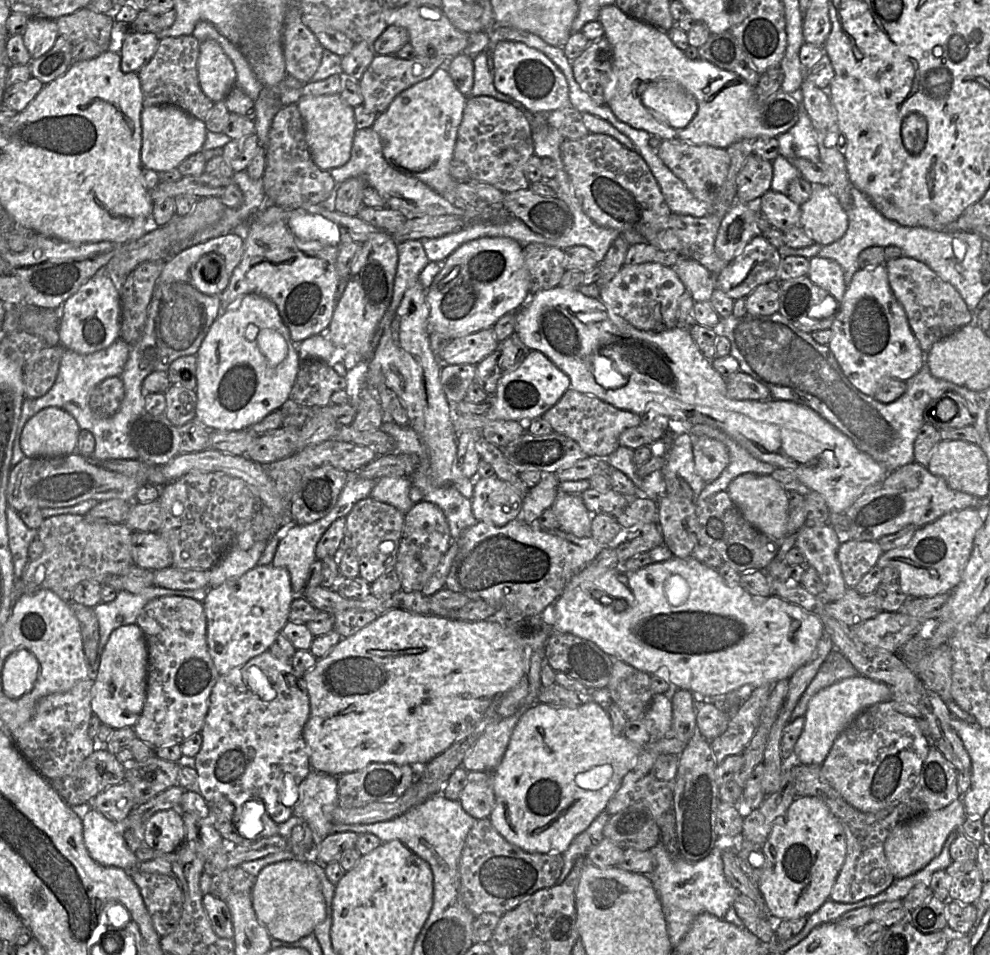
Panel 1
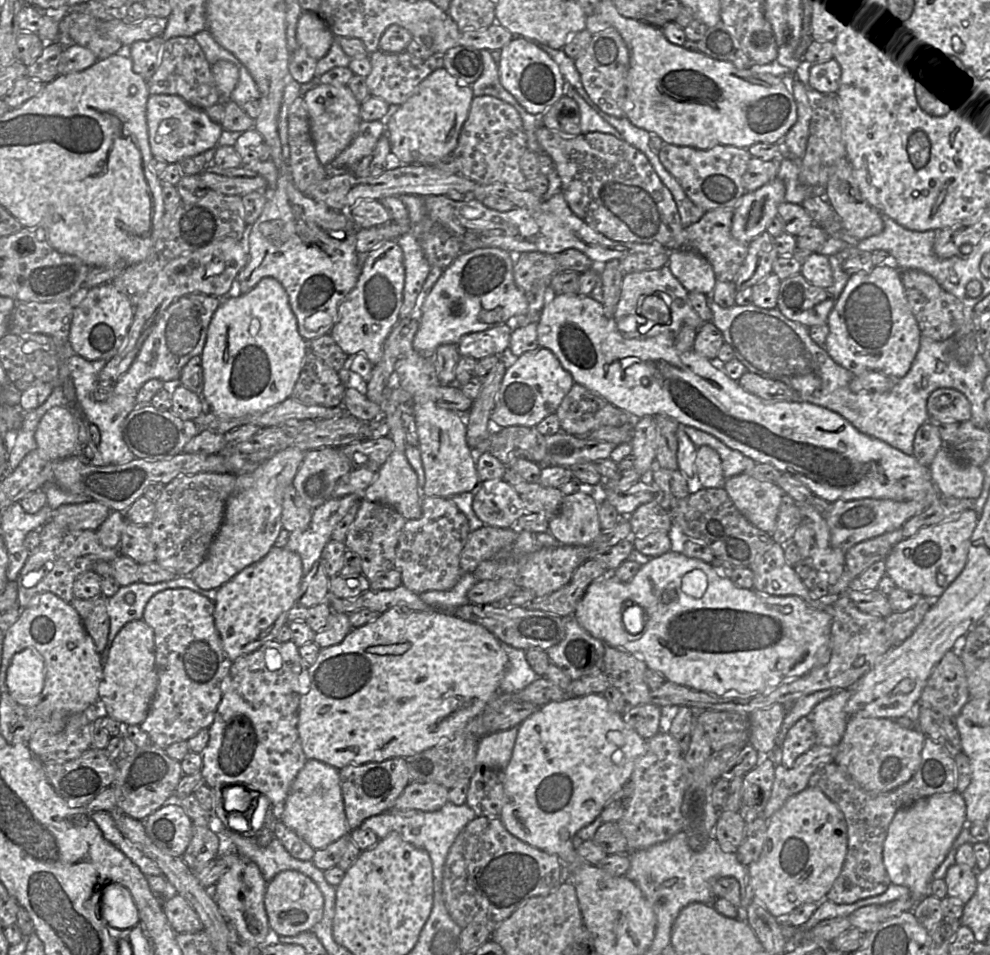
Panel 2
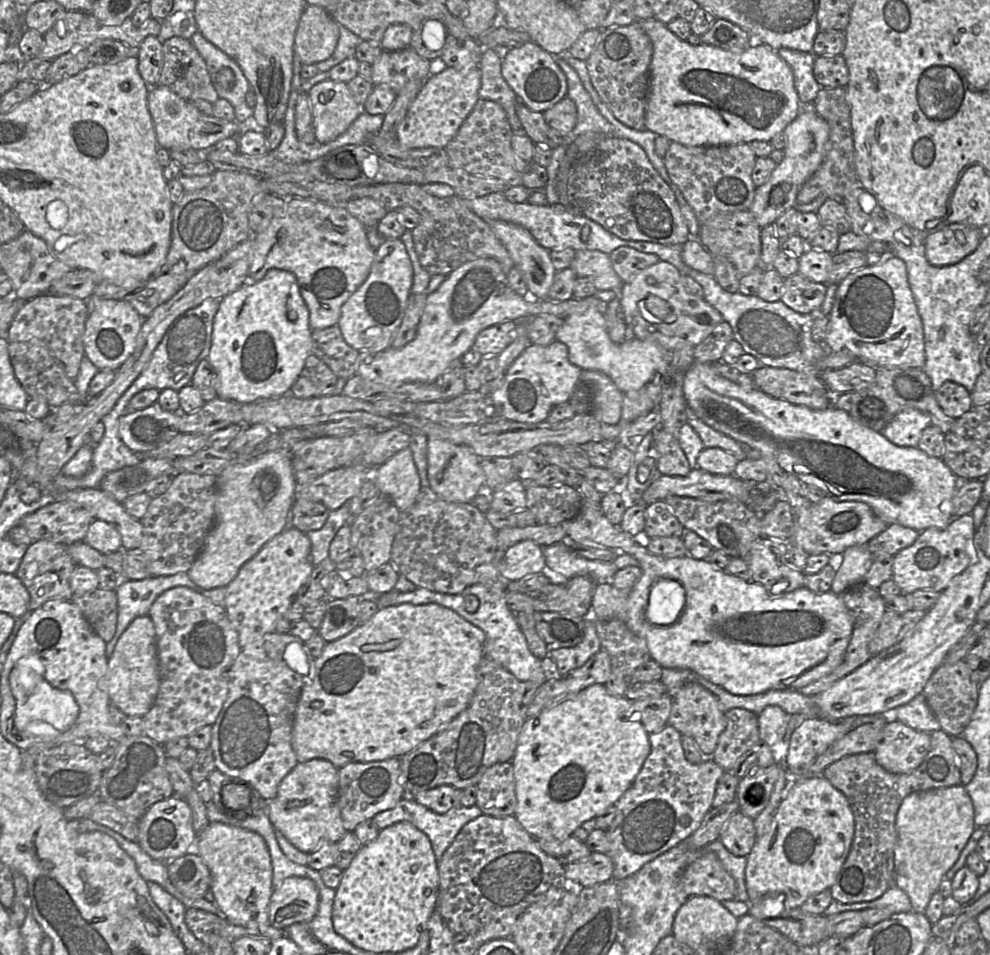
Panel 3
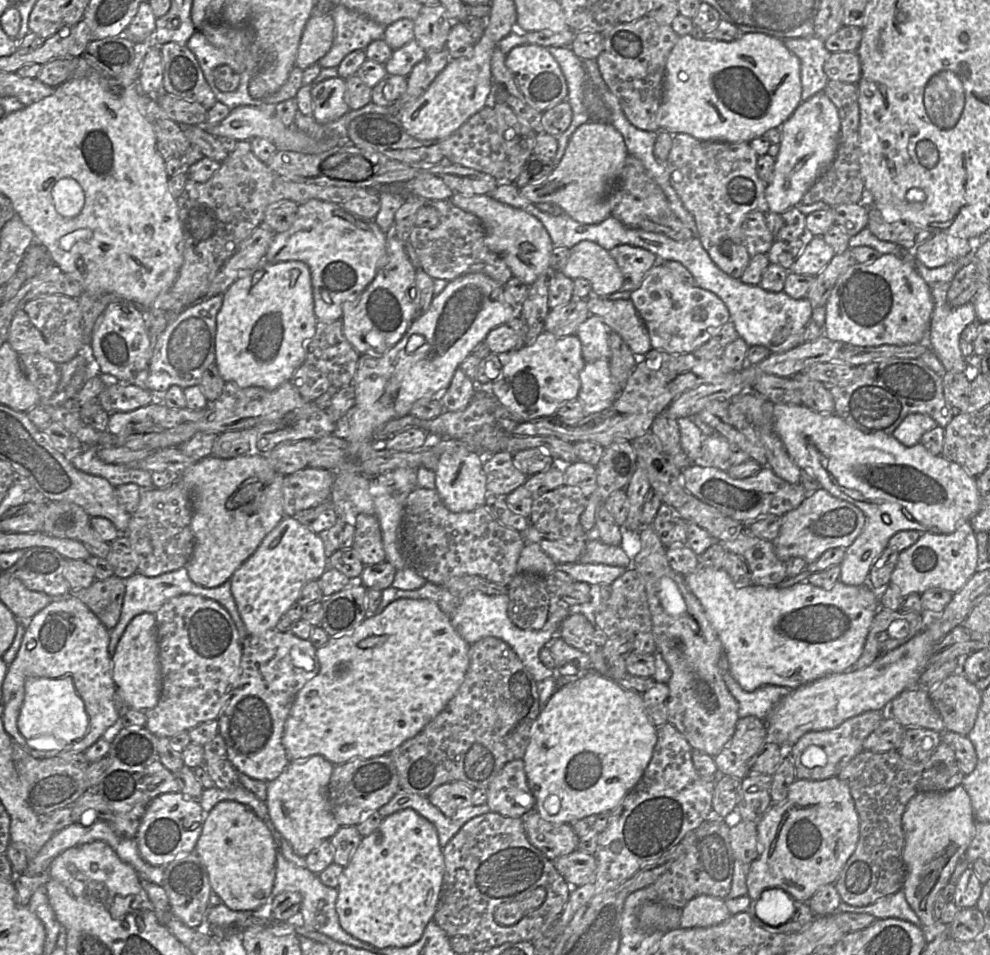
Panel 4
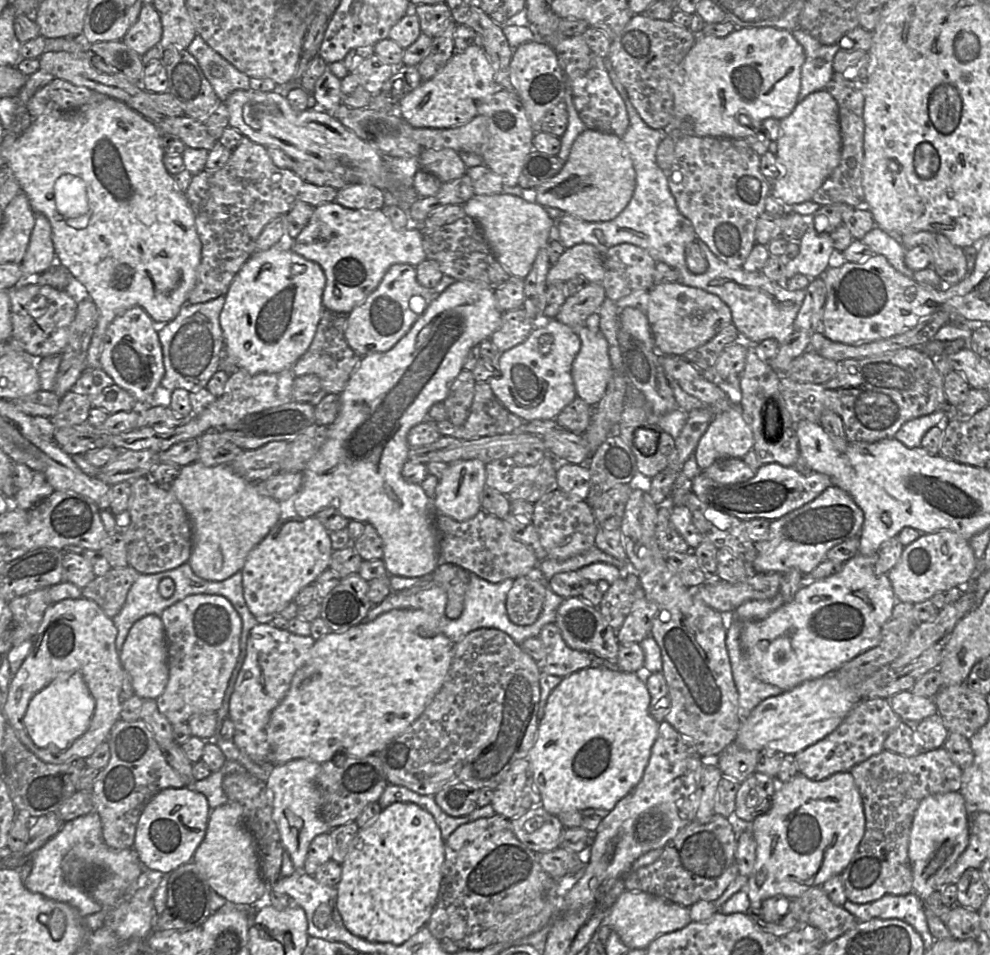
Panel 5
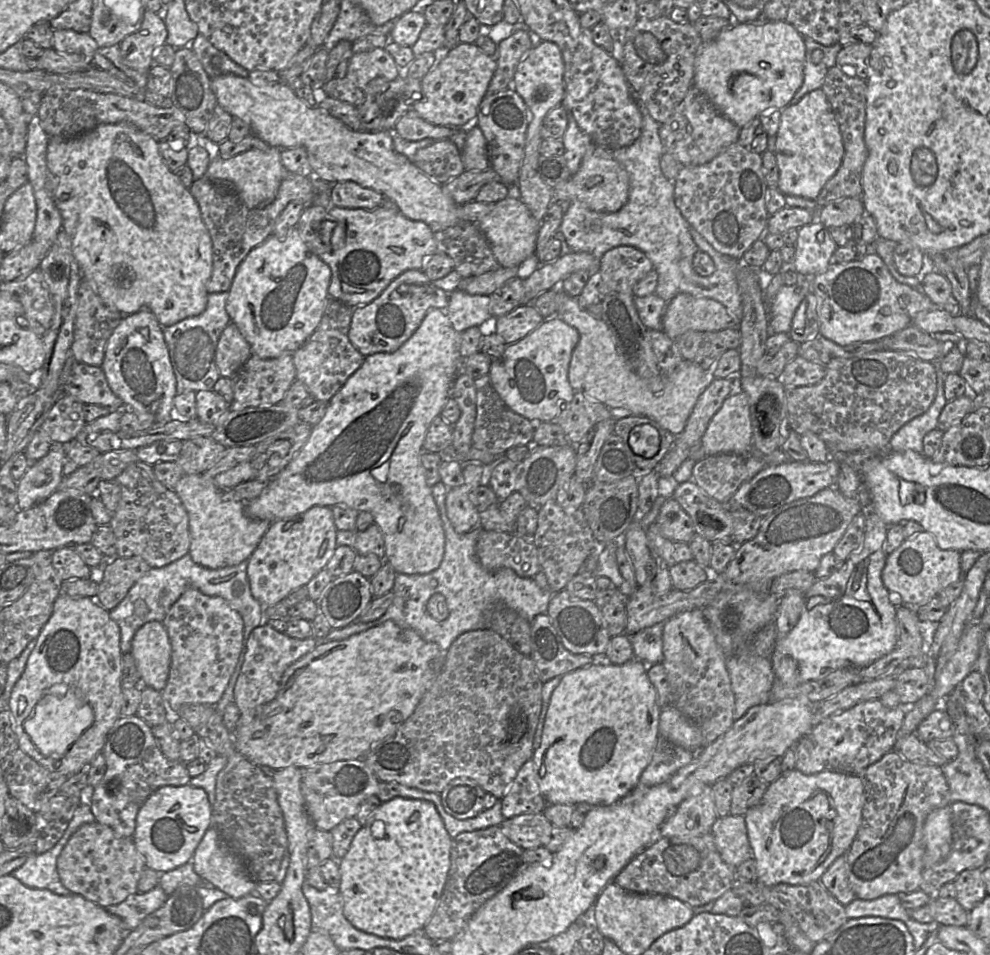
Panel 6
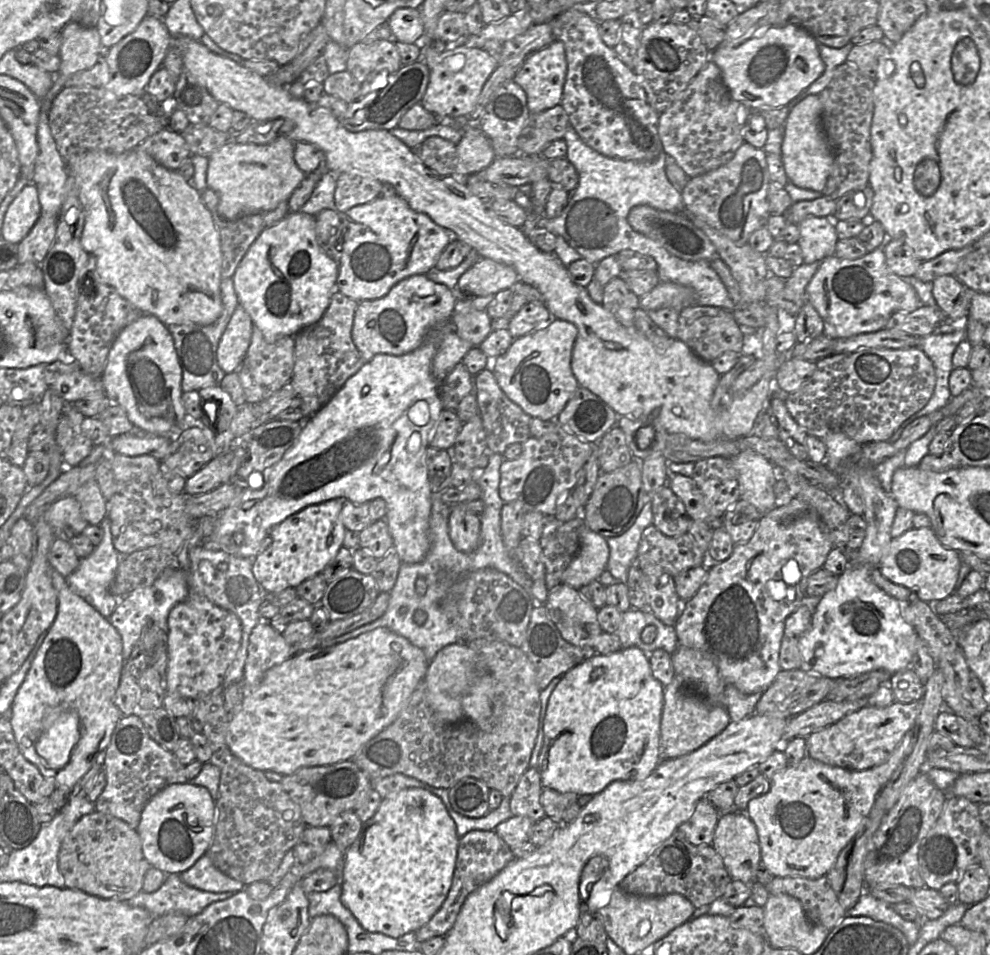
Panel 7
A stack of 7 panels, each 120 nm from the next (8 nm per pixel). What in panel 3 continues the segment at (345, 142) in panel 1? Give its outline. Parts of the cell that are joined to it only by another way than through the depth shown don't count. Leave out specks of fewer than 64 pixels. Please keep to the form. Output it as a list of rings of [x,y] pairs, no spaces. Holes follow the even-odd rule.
[[[327,79],[307,93],[313,117],[314,134],[319,143],[327,143],[345,132],[363,111],[347,83]]]

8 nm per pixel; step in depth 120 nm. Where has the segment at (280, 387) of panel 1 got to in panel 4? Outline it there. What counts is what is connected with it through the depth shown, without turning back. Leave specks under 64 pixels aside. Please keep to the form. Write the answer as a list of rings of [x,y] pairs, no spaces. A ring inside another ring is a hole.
[[[262,261],[255,269],[242,274],[222,295],[222,306],[216,316],[215,365],[225,382],[235,382],[239,387],[258,386],[274,390],[282,383],[290,381],[294,372],[305,362],[308,345],[316,331],[317,318],[314,313],[314,300],[309,266],[301,261],[266,263]]]

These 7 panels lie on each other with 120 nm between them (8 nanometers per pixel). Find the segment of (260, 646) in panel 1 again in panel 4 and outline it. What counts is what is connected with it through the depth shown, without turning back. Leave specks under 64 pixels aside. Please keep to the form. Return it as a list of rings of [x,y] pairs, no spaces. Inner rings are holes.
[[[285,516],[230,578],[231,593],[248,635],[275,629],[305,584],[318,580],[327,570],[328,559],[320,536],[296,517]]]

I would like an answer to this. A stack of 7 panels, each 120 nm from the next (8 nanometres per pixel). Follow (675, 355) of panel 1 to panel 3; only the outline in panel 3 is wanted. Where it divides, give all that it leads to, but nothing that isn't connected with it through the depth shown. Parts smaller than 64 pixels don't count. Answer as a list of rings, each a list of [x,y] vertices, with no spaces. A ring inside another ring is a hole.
[[[588,309],[584,313],[565,317],[555,339],[567,345],[568,358],[572,364],[582,370],[598,370],[605,373],[622,393],[639,390],[651,381],[656,373],[662,374],[666,383],[669,383],[668,367],[672,351],[637,337],[620,344],[614,343],[607,333],[604,312],[597,309]],[[697,361],[684,375],[683,393],[691,413],[714,430],[757,450],[762,456],[773,458],[786,473],[806,485],[817,487],[835,501],[866,503],[888,526],[900,524],[919,532],[928,528],[946,528],[953,520],[952,497],[959,478],[945,462],[928,456],[918,447],[891,443],[880,432],[860,424],[844,410],[834,406],[812,410],[795,405],[769,396],[755,386],[738,385],[716,373],[713,364]]]

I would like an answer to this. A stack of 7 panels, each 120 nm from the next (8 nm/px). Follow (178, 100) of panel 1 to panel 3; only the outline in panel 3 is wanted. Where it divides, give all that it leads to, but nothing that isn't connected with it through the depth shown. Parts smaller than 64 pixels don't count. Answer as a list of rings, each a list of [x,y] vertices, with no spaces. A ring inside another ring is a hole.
[[[172,37],[163,42],[162,53],[156,86],[167,87],[191,102],[203,99],[214,104],[219,99],[206,63],[191,40]]]

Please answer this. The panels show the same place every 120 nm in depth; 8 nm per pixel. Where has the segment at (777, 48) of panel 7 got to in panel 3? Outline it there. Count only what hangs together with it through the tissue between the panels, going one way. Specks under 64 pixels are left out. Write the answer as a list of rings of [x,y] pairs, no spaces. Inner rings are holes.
[[[655,18],[638,21],[653,45],[645,113],[646,129],[665,136],[670,142],[689,147],[770,142],[800,113],[802,104],[795,89],[793,71],[771,46],[760,44],[736,54],[704,43],[691,45]]]

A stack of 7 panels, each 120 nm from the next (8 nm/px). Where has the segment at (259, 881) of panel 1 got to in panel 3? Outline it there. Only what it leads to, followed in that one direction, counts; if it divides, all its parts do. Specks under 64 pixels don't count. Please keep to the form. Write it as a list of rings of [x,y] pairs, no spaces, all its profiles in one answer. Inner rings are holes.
[[[288,877],[271,894],[269,925],[284,930],[295,923],[307,924],[316,915],[318,904],[319,892],[312,880]]]

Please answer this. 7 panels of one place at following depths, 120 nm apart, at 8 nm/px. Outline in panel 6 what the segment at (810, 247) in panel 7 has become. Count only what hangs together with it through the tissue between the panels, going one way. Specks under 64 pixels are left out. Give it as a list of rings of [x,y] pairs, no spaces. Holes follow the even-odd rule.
[[[813,220],[799,229],[794,260],[792,265],[786,266],[792,267],[800,275],[814,277],[826,271],[837,247],[829,229],[820,221]]]

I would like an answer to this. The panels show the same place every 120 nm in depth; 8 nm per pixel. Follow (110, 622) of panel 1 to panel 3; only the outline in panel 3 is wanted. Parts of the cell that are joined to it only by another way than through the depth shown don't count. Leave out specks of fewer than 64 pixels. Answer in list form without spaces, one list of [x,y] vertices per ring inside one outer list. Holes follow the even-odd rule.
[[[179,572],[174,575],[159,576],[159,577],[150,577],[144,580],[129,580],[121,579],[119,585],[115,589],[117,598],[118,598],[118,621],[117,621],[117,630],[114,637],[106,647],[106,656],[107,660],[113,655],[115,646],[120,639],[121,635],[125,632],[128,626],[132,623],[134,619],[140,616],[147,616],[151,609],[151,606],[155,600],[165,591],[177,587],[185,586],[188,587],[203,596],[211,600],[212,603],[224,607],[225,606],[225,592],[226,587],[218,587],[214,589],[203,589],[197,586],[190,578],[186,572]]]

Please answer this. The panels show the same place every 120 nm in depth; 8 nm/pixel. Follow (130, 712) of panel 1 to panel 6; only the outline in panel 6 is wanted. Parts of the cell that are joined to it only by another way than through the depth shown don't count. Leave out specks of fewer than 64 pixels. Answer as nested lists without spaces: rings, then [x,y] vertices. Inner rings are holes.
[[[151,621],[135,634],[130,653],[136,662],[141,685],[161,692],[167,683],[171,645],[163,624]]]

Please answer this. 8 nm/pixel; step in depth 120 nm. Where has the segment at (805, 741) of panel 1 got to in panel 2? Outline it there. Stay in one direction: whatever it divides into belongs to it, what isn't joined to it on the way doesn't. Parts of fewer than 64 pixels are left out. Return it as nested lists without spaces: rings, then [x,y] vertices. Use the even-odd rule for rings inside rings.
[[[841,689],[818,703],[807,717],[813,723],[817,744],[837,746],[846,730],[849,715],[845,706],[852,689]]]

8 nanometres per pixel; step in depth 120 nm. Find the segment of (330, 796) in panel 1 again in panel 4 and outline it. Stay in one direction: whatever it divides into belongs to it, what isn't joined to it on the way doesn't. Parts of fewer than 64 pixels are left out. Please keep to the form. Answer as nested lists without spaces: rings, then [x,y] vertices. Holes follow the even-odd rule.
[[[313,755],[302,761],[289,762],[277,778],[267,783],[265,803],[269,818],[298,856],[306,857],[322,841],[330,840],[340,828],[328,796],[333,766],[326,758]]]

